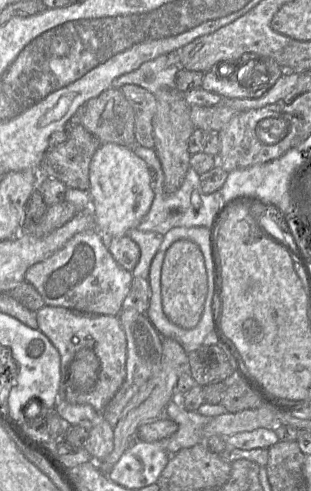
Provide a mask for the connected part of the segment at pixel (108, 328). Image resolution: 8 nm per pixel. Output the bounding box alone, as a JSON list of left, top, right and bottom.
[36,306,127,412]

